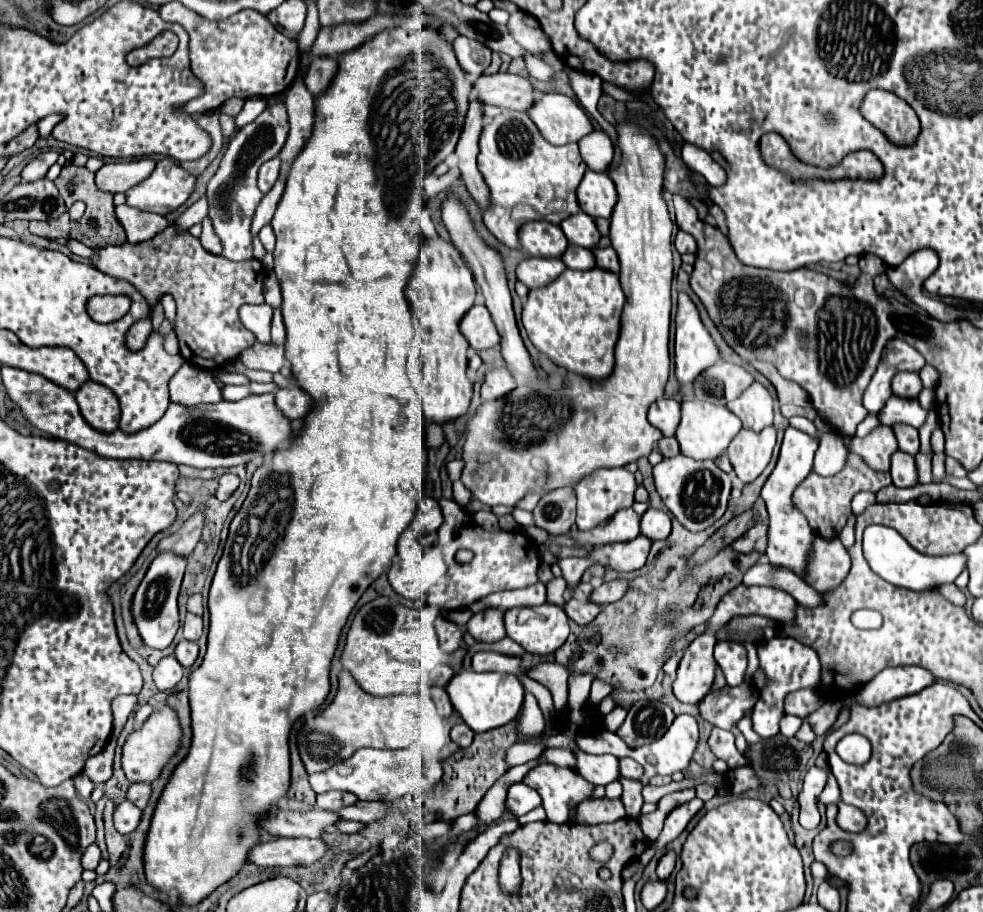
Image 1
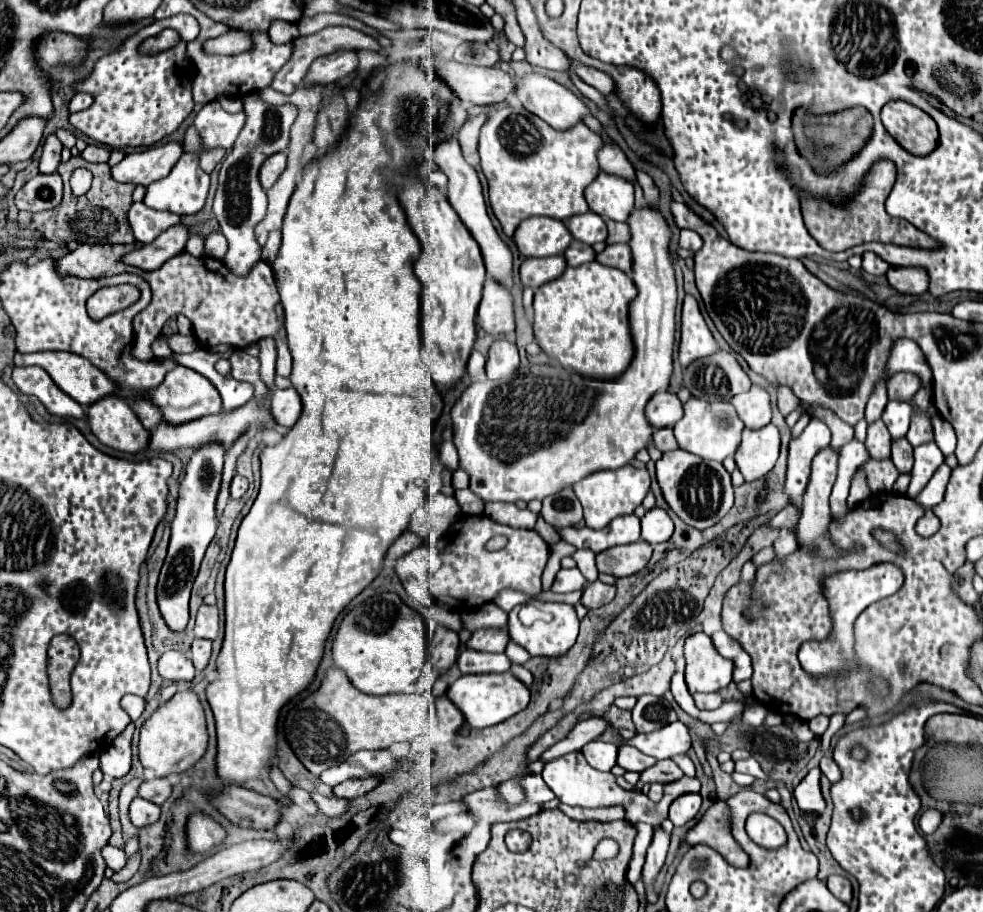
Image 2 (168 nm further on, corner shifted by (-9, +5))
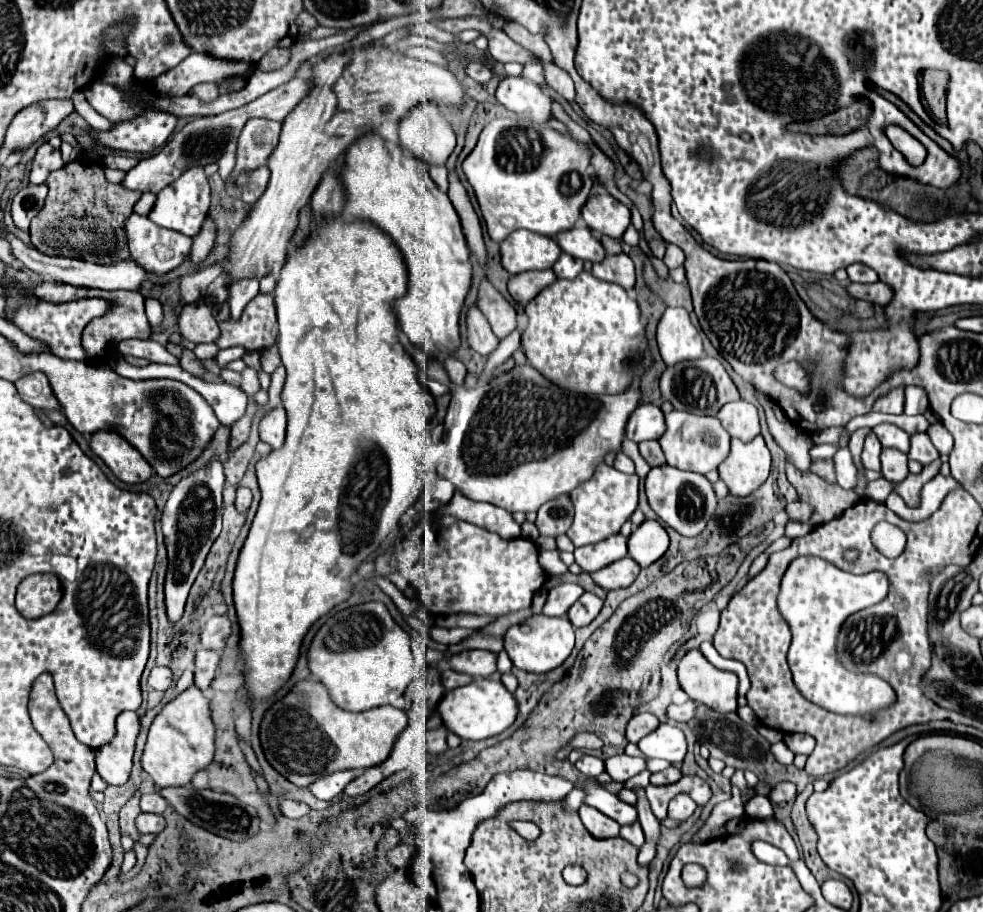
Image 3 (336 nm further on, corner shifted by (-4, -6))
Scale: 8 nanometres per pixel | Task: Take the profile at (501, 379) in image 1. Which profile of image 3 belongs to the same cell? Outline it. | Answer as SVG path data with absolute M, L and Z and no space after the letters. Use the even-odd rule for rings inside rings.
M477 304L467 310L467 342L479 354L491 354L499 344L497 336L491 334L491 328Z

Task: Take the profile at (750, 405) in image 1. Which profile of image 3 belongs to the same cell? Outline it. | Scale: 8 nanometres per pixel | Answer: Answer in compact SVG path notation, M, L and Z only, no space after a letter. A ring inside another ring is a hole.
M745 400L725 404L717 412L717 418L721 420L723 428L729 432L731 438L739 438L743 442L753 440L761 430L757 408Z

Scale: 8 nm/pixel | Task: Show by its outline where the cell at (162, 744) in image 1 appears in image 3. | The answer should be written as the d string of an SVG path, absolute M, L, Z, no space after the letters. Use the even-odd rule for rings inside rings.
M191 686L181 692L175 700L167 702L163 710L155 716L145 752L141 758L143 770L155 780L159 788L167 786L187 786L195 772L209 766L215 754L215 726L211 720L209 698L197 688Z

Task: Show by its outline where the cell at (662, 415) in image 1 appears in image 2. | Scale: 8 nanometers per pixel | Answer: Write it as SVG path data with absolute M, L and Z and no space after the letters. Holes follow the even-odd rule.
M664 391L664 393L656 393L650 403L646 405L646 417L648 423L652 423L654 429L662 429L662 427L672 427L674 423L678 423L678 419L682 419L684 413L684 405L678 399L678 395Z

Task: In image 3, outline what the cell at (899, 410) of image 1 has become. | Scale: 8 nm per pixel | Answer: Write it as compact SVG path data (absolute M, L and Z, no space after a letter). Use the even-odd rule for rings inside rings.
M877 424L873 428L873 432L877 434L879 442L885 446L885 448L895 448L903 454L909 452L909 434L901 428L897 428L895 424Z

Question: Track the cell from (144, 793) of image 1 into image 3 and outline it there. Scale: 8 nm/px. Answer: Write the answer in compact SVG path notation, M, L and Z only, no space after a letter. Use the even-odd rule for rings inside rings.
M153 792L153 794L143 794L141 796L141 810L143 812L153 812L153 814L163 814L167 808L167 800L159 794L159 792Z

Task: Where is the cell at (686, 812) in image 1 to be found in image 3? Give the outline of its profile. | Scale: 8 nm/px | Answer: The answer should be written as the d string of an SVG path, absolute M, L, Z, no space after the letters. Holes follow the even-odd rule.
M677 794L669 804L669 818L685 822L693 814L695 808L697 808L697 804L687 794Z

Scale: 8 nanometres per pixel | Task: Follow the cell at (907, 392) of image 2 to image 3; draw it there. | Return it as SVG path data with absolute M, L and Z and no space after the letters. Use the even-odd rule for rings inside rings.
M895 388L889 394L881 396L875 406L873 412L885 412L885 414L903 414L903 388Z

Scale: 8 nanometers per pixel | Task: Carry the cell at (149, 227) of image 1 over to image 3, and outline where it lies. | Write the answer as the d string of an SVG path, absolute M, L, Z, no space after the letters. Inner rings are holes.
M131 214L129 220L125 222L125 232L127 232L127 242L129 242L129 252L131 252L131 258L141 266L145 268L149 274L157 274L157 276L163 276L171 270L175 270L191 252L191 238L189 236L183 236L179 232L173 232L173 230L167 230L167 228L161 228L157 224L153 224L149 218L145 216L139 216L139 214Z

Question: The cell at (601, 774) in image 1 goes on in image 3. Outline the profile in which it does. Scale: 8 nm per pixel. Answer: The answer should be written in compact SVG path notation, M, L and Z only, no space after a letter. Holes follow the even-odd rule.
M583 756L581 760L575 762L575 768L585 774L587 778L595 778L599 776L601 772L605 772L605 766L603 766L603 760L595 758L595 756Z

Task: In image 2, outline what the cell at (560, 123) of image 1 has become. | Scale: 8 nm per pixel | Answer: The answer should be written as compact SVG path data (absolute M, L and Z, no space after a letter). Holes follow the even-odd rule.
M536 73L520 79L518 99L530 113L544 119L556 131L566 131L578 123L584 123L584 117L590 115L584 101L570 89Z

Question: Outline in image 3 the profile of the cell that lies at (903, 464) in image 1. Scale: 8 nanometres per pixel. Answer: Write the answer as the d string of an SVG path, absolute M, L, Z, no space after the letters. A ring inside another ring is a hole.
M883 448L881 452L881 474L891 482L903 482L909 474L907 456L893 448Z

